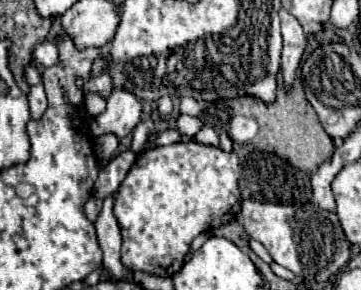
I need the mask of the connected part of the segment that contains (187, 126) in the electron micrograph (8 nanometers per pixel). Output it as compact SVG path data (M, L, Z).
M179 115L175 123L177 123L177 129L189 137L195 137L195 133L201 129L201 119L191 115Z

